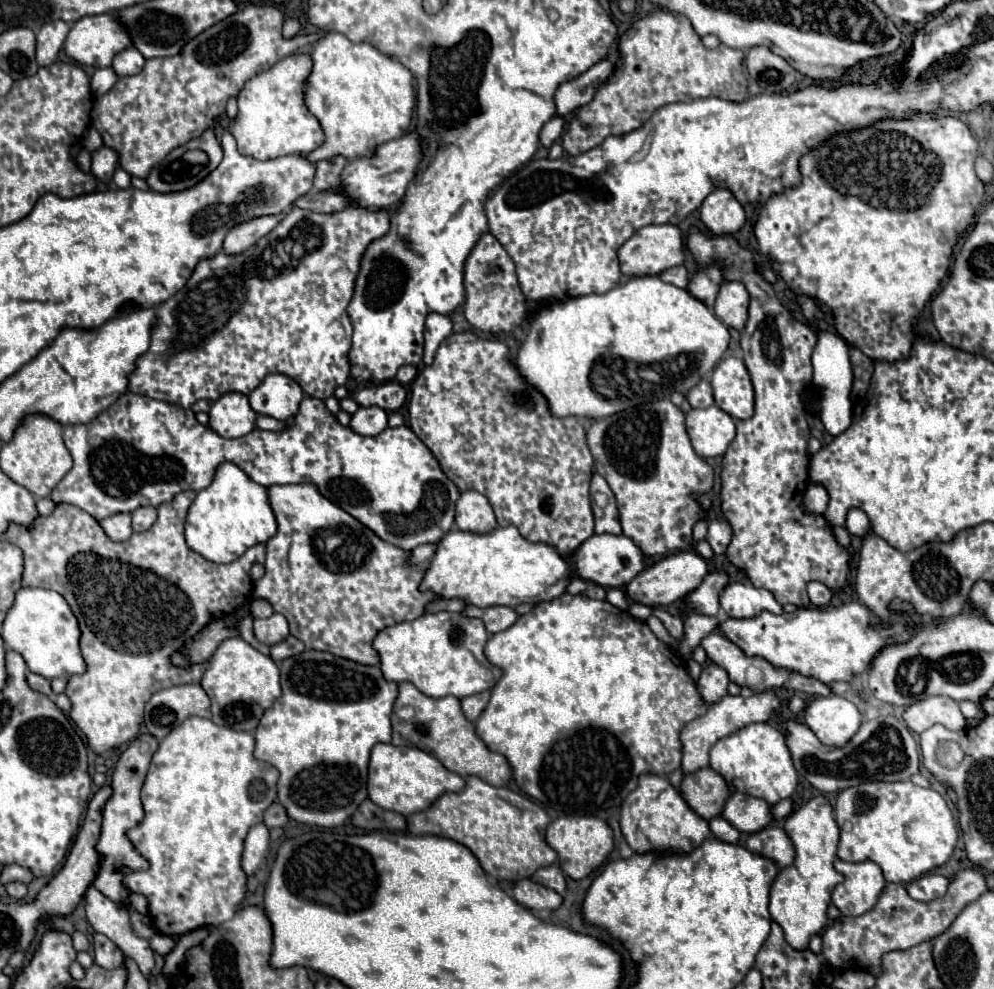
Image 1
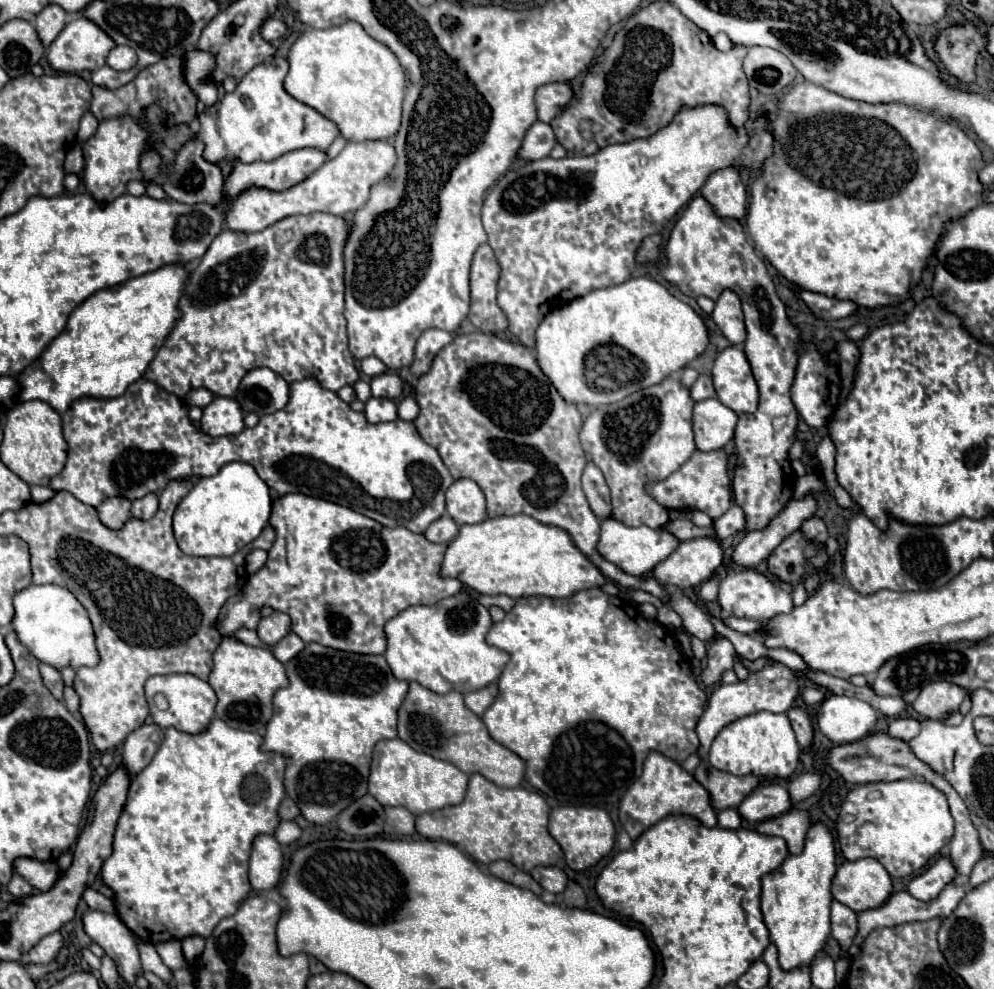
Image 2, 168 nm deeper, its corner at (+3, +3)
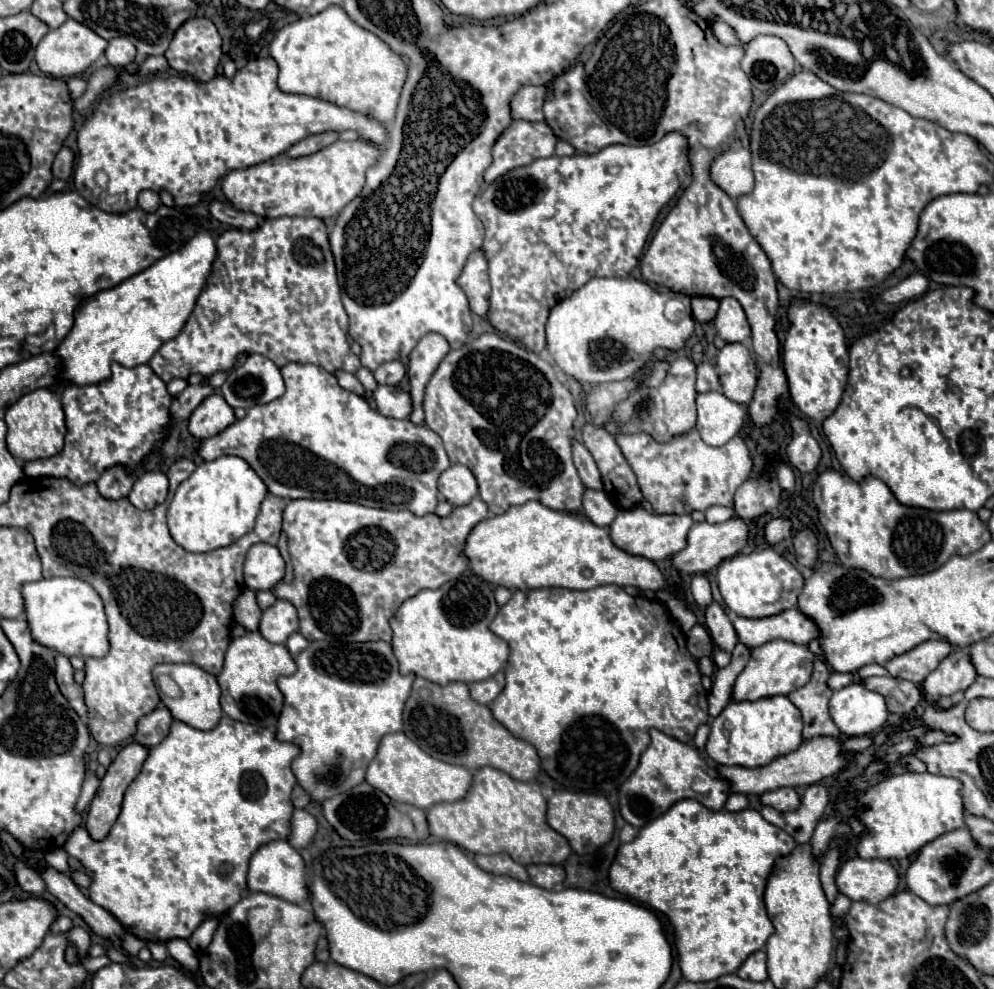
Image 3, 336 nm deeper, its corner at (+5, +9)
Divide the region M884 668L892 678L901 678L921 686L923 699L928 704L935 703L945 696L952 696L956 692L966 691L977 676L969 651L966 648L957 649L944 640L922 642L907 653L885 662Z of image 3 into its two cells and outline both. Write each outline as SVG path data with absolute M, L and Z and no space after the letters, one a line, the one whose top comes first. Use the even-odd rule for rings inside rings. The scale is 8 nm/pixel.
M944 640L926 641L885 662L888 675L901 678L921 686L923 681L940 665L942 660L953 654L957 648Z
M960 648L942 660L923 681L921 692L927 703L935 703L940 698L966 691L976 679L975 665L966 648Z

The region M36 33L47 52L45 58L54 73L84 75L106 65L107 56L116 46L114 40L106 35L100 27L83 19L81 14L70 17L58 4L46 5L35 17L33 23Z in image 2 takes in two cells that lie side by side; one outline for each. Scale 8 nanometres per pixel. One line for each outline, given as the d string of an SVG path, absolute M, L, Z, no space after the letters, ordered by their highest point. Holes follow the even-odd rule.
M58 4L46 5L37 14L33 25L36 27L36 33L45 49L50 47L52 41L55 40L59 32L62 32L70 18L69 13L66 13L66 10Z
M78 14L70 18L62 32L59 32L52 41L45 58L54 73L84 75L85 73L82 73L84 70L89 73L106 65L107 56L114 46L116 46L114 40L111 40L106 32Z

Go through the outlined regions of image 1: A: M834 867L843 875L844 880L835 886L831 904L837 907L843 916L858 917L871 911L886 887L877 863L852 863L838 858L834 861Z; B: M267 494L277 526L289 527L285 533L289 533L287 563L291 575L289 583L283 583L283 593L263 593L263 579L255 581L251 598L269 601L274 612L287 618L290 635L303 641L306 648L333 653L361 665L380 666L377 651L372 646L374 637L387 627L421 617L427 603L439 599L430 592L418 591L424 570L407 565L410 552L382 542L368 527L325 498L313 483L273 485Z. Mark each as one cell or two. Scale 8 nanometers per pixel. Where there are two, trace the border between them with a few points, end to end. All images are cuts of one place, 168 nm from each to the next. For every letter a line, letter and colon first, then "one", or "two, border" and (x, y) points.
A: one
B: one

